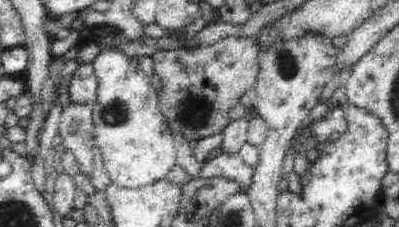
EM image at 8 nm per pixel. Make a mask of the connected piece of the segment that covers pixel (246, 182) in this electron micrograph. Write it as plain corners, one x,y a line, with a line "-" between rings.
222,153
203,162
201,177
229,177
242,184
244,191
252,185
254,168
247,165
238,153

